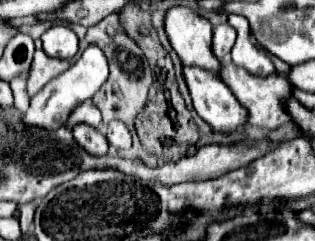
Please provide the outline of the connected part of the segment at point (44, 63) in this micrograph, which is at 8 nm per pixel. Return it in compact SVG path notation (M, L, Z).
M36 50L30 80L28 80L28 94L36 96L44 88L46 80L56 78L58 74L62 74L68 68L70 68L68 60L52 60L50 56L44 54L44 50Z

